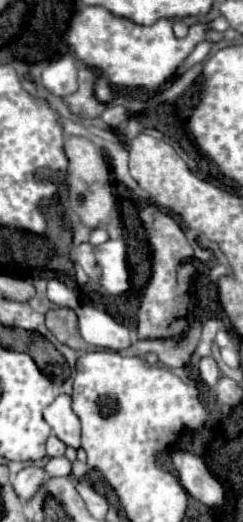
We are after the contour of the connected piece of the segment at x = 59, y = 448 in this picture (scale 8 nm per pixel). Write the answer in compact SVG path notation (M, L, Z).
M51 435L51 437L47 439L47 455L49 455L49 457L63 457L65 449L67 449L67 447L65 447L55 435Z

